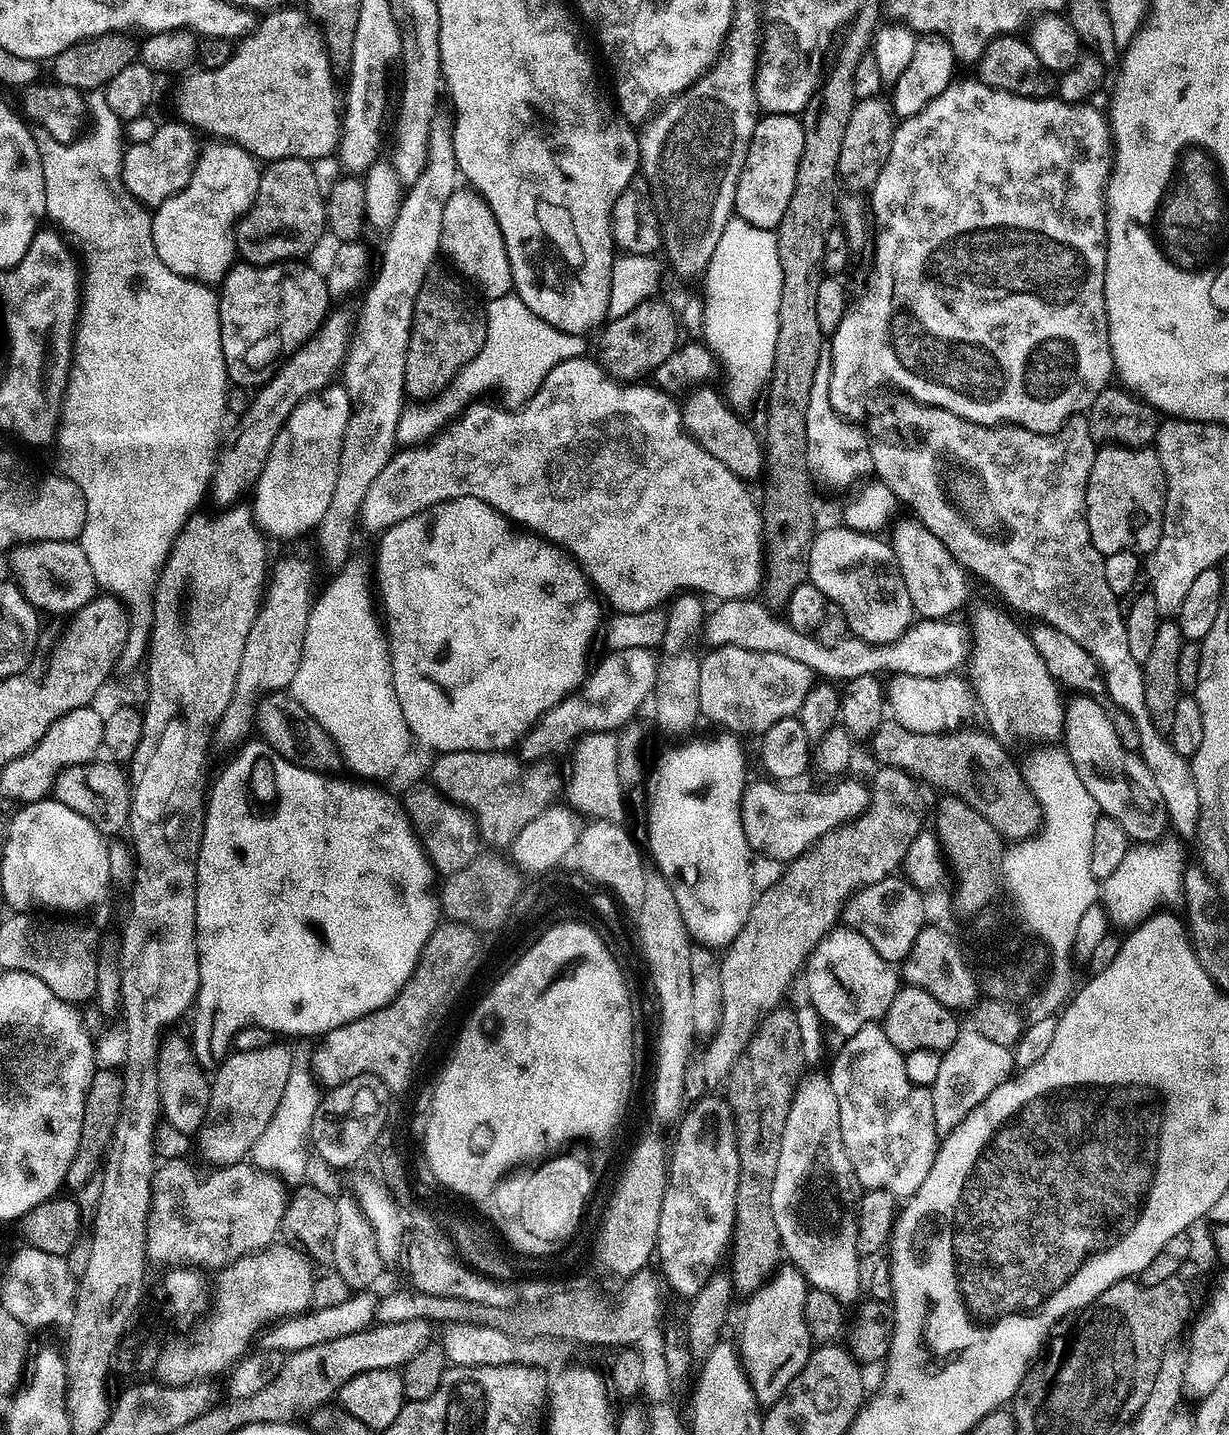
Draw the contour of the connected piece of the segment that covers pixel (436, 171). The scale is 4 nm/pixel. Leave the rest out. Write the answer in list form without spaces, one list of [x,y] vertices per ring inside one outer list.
[[[445,94],[440,104],[446,108],[448,122],[438,132],[428,131],[427,161],[422,174],[409,185],[408,194],[405,198],[403,195],[392,218],[393,224],[384,242],[380,268],[370,288],[368,286],[365,289],[366,296],[358,320],[354,322],[348,351],[341,365],[340,376],[344,378],[342,387],[347,392],[350,415],[343,434],[334,496],[316,529],[322,560],[332,572],[339,571],[350,558],[352,532],[356,530],[362,498],[370,482],[378,476],[394,452],[396,427],[404,406],[402,398],[406,394],[405,351],[408,349],[409,328],[412,325],[413,302],[439,253],[442,210],[460,182],[453,148],[455,108],[452,97]]]

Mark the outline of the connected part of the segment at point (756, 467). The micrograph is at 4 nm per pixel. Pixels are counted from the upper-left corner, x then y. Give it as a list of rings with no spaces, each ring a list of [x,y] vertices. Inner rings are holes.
[[[698,389],[685,404],[681,405],[681,424],[689,435],[699,440],[701,446],[710,454],[714,454],[714,458],[718,458],[718,462],[725,464],[734,475],[739,476],[745,482],[759,481],[764,467],[764,449],[761,437],[757,433],[755,436],[736,417],[739,415],[735,411],[729,410],[721,397],[720,400],[710,389]]]

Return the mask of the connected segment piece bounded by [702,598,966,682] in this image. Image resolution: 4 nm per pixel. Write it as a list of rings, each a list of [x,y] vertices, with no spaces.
[[[756,598],[721,600],[717,608],[707,613],[702,621],[702,633],[706,645],[712,648],[741,647],[750,651],[772,651],[802,662],[817,677],[828,682],[847,682],[867,676],[892,672],[891,674],[916,676],[947,676],[957,671],[966,660],[966,632],[951,619],[921,619],[907,628],[893,644],[867,644],[864,640],[846,638],[834,646],[822,646],[813,635],[794,630],[787,619],[773,615]]]

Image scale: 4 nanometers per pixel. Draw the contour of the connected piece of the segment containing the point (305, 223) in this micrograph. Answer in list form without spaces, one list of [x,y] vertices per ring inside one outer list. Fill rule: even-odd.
[[[287,156],[265,168],[259,173],[256,197],[234,229],[239,259],[257,266],[295,261],[326,232],[325,197],[316,181],[315,167],[309,161]]]

